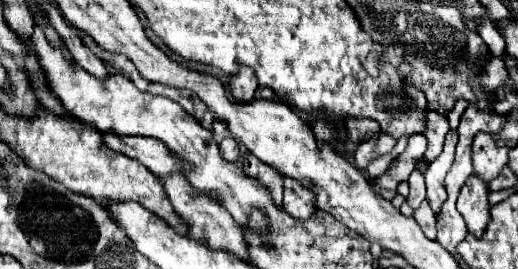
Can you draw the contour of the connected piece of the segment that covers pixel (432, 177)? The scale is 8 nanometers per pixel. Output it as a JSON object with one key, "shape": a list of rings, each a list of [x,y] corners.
{"shape":[[[450,129],[445,138],[445,146],[443,146],[441,156],[429,164],[429,170],[427,170],[427,174],[425,174],[427,200],[429,200],[429,206],[433,208],[435,216],[441,212],[441,204],[447,200],[445,174],[449,172],[449,168],[451,168],[451,164],[453,164],[453,154],[455,154],[457,142],[458,131]]]}

